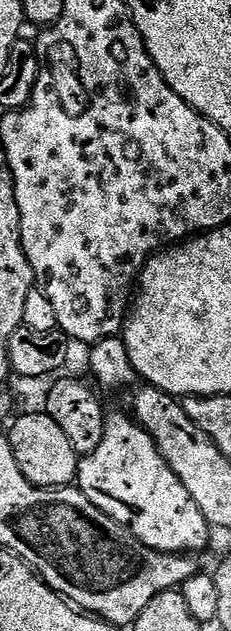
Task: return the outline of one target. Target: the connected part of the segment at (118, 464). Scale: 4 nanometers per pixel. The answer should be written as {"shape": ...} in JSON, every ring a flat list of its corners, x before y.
{"shape":[[115,413,107,417,105,435,101,435,97,451,86,454,79,462,77,487,93,507,131,530,146,549,199,555,213,536,205,515,193,503,193,495,173,475,169,463,165,463,161,451,157,451,153,439,135,422,134,416]]}

